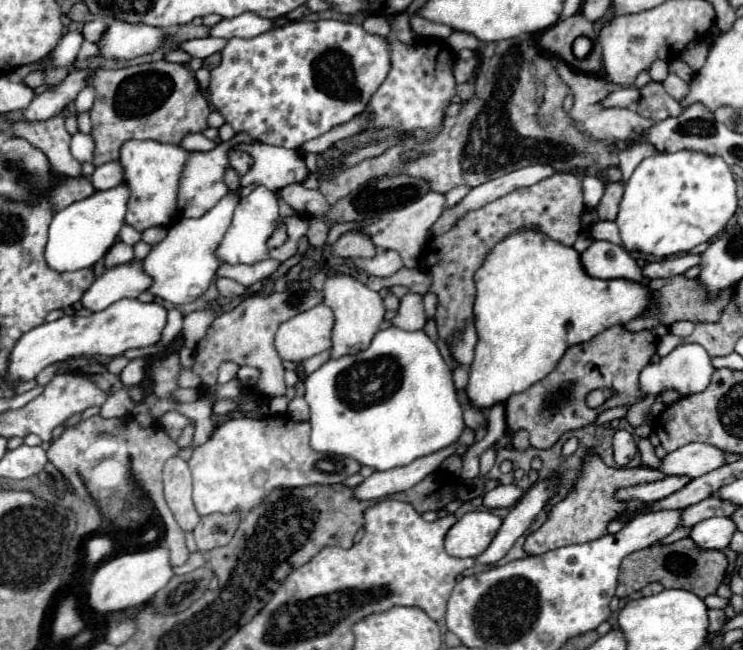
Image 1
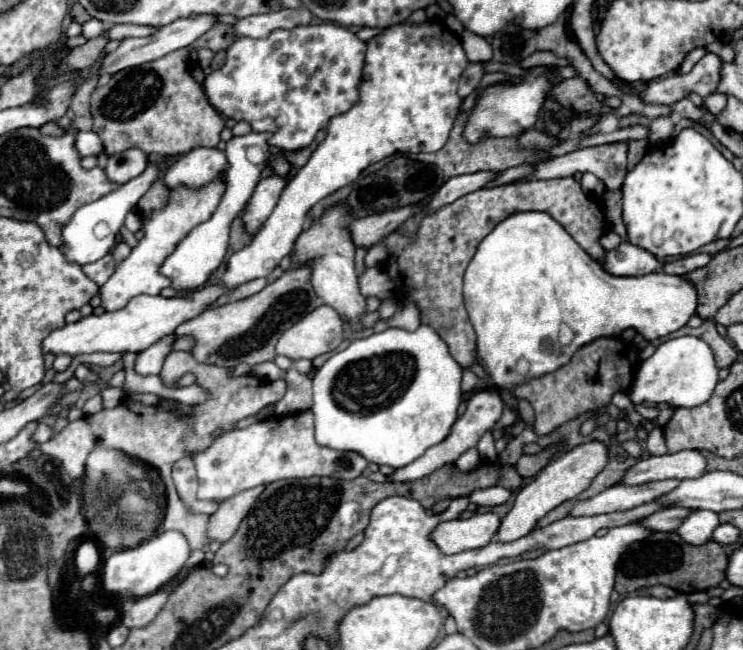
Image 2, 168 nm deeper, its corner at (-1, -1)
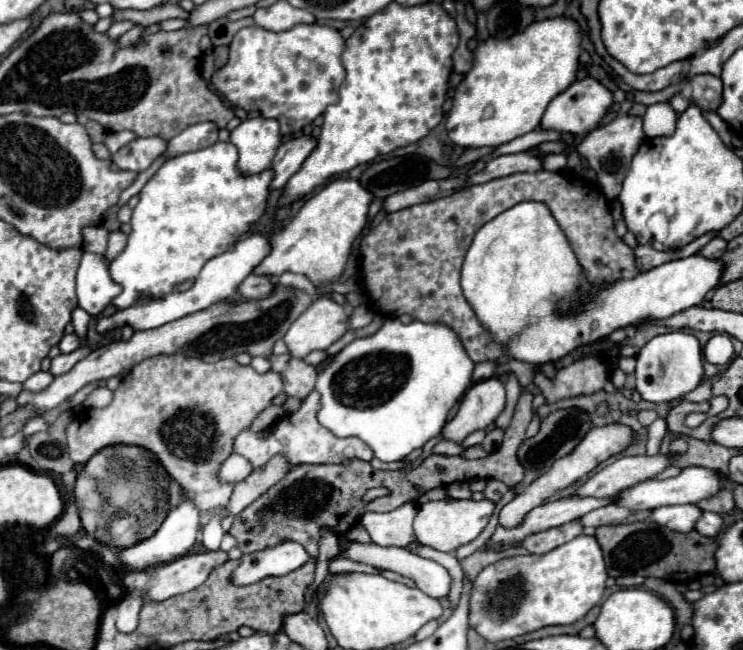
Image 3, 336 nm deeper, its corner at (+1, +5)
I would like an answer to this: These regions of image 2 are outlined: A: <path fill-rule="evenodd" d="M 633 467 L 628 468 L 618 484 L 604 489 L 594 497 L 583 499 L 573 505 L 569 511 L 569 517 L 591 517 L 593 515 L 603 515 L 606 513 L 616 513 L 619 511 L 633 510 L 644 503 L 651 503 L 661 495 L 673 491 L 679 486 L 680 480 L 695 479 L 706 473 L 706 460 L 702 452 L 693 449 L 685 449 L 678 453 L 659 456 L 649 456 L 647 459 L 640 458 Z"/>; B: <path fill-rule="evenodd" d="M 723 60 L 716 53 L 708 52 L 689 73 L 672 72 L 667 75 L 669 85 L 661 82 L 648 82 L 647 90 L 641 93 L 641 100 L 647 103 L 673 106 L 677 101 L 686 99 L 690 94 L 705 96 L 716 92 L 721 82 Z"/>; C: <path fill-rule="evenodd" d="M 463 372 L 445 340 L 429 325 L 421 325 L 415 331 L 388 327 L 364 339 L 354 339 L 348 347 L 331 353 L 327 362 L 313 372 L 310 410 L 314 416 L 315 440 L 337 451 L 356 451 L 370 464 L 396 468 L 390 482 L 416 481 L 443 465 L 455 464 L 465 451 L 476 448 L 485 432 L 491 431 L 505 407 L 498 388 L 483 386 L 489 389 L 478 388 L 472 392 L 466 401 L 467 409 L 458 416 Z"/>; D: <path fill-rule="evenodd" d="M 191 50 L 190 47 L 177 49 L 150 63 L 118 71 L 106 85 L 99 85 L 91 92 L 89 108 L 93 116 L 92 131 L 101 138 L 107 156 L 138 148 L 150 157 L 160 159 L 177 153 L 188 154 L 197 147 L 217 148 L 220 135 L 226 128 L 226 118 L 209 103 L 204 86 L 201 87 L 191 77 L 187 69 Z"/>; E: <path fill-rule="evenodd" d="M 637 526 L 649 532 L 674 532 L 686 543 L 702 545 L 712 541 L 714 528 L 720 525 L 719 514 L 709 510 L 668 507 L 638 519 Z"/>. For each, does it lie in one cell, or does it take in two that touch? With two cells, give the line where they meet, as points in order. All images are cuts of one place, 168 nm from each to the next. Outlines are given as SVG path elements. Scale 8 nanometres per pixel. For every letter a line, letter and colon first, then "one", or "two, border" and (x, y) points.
A: two, border (679, 480), (676, 478), (664, 478), (635, 485), (618, 483)
B: one
C: two, border (458, 416), (448, 433), (439, 442), (433, 444), (407, 465), (396, 468)
D: one
E: two, border (692, 510), (681, 520), (674, 529), (674, 532)

